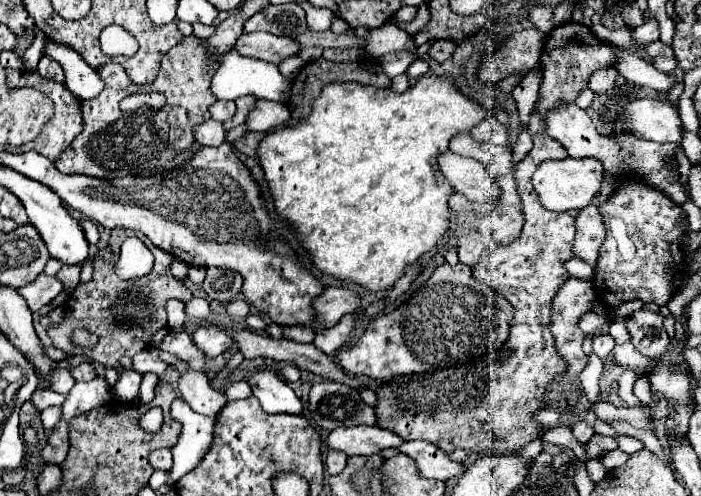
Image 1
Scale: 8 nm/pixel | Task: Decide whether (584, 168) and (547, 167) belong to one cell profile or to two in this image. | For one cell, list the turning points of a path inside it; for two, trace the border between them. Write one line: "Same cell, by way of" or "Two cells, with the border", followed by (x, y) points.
Same cell, by way of (568, 180)

